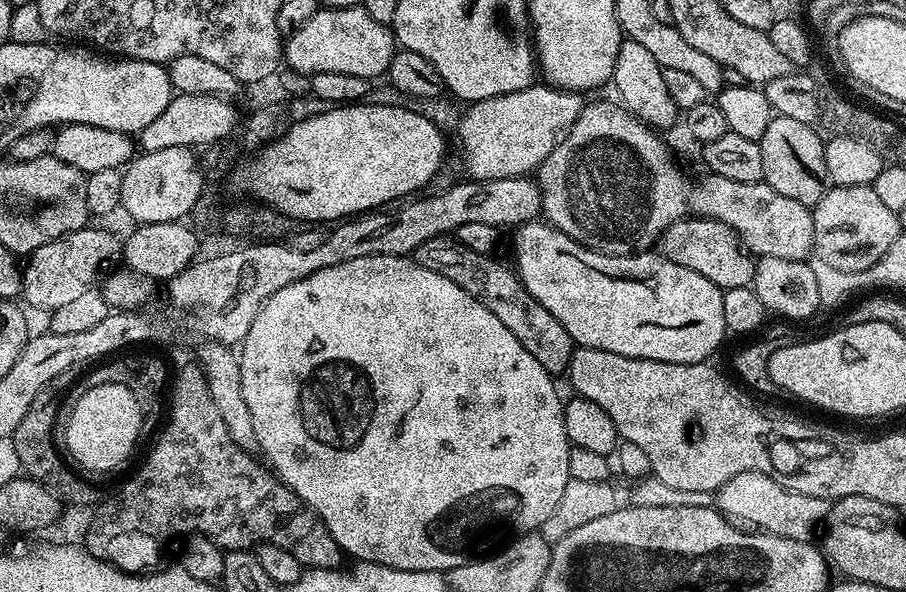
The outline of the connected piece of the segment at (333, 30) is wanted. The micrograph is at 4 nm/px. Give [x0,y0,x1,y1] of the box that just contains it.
[282,6,398,82]

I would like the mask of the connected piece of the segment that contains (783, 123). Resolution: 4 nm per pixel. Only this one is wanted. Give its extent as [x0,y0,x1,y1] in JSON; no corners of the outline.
[759,115,830,206]

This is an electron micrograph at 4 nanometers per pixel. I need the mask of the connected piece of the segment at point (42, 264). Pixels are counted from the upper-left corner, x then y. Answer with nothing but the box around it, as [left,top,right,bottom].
[23,226,122,312]

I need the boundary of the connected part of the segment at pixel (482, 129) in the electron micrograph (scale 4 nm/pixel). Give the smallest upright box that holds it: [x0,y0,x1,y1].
[458,82,585,180]

